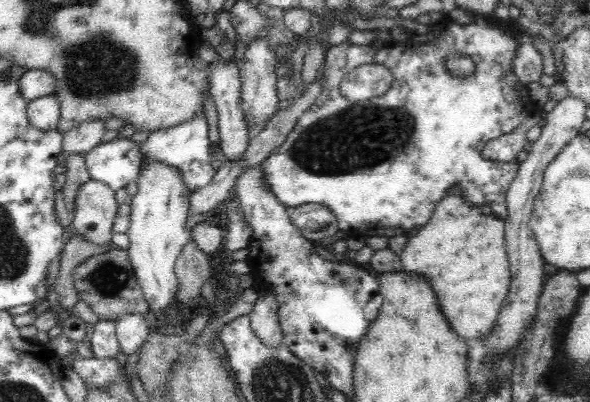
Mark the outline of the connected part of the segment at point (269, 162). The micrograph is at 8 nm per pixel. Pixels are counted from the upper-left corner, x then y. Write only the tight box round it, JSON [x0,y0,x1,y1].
[259,23,541,237]

